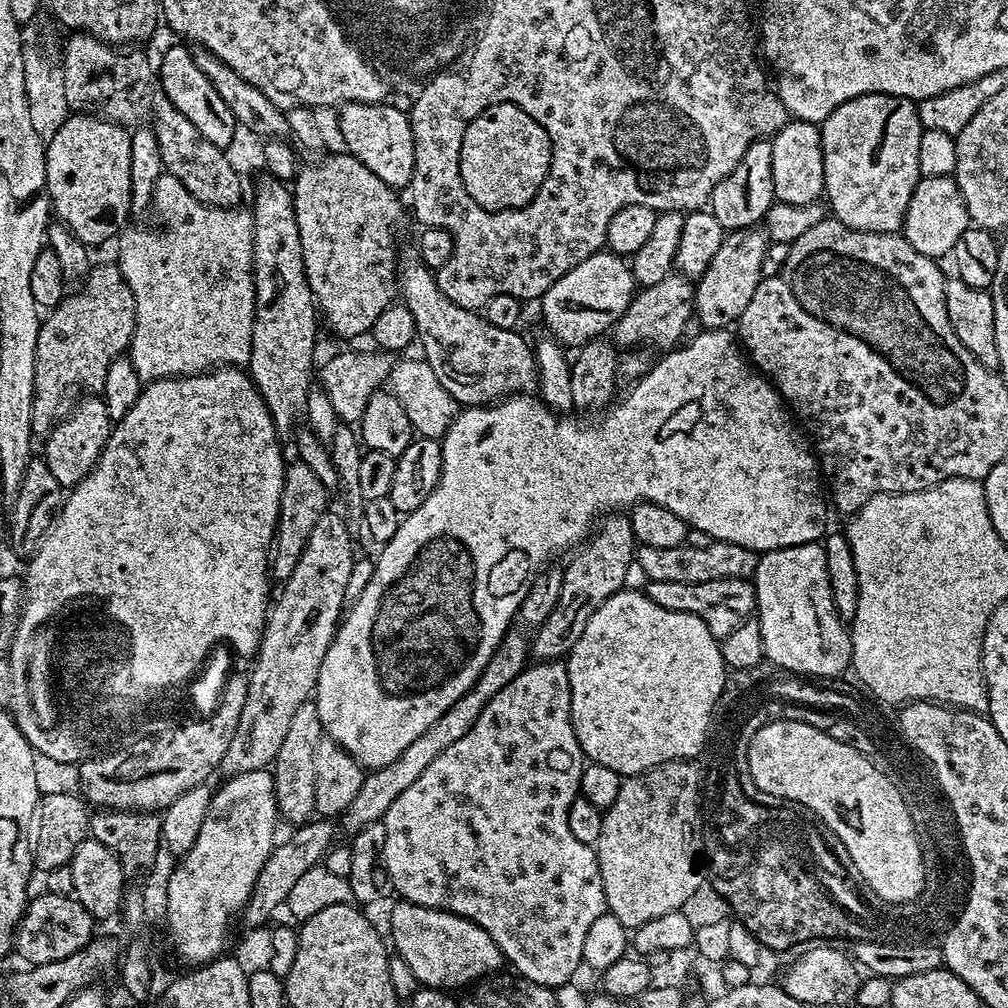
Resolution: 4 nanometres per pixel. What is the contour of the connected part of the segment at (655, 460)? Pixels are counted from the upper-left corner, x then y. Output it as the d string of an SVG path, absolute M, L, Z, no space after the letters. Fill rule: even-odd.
M723 328L705 330L689 345L677 347L661 356L664 357L661 360L659 357L652 368L625 391L628 393L624 397L619 397L620 404L618 400L601 415L605 415L601 420L575 420L575 415L557 414L532 394L517 394L491 406L468 406L457 411L442 437L442 474L438 478L438 486L434 486L430 498L426 498L418 510L407 513L401 519L398 534L394 534L394 538L379 549L380 557L375 557L376 569L370 582L341 619L336 636L330 642L330 650L326 650L326 658L322 658L322 670L318 670L314 699L325 737L353 756L361 768L371 770L386 766L386 762L394 762L394 758L398 758L398 754L402 754L402 750L406 750L418 734L434 726L434 722L438 722L438 718L442 718L442 714L446 714L446 710L454 706L466 690L470 690L504 635L513 627L534 574L555 561L552 559L559 552L567 553L575 549L589 535L598 518L605 514L613 510L628 510L633 504L641 502L658 504L678 514L678 518L685 520L689 528L706 530L713 540L734 542L757 554L799 544L814 544L825 535L829 527L830 508L822 491L822 473L813 445L798 427L783 396L772 387L771 380L750 363L737 337Z

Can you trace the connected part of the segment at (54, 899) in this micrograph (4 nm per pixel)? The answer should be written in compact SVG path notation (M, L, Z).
M47 890L41 893L41 896L33 895L29 899L14 937L15 955L20 955L28 966L70 958L70 954L78 954L78 950L82 950L94 938L92 916L86 906L76 901L75 896L63 896Z

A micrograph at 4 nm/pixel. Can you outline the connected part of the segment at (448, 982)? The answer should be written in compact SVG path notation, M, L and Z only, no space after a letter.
M397 899L388 916L388 928L392 931L390 944L395 955L400 956L414 970L414 978L424 986L443 986L456 990L459 984L483 981L505 967L500 947L470 918L438 908L418 906L409 900Z

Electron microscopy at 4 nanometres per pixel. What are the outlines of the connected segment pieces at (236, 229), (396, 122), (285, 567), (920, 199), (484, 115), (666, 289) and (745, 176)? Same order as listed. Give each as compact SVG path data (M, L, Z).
M162 175L154 186L151 207L156 208L160 215L160 224L164 229L160 236L152 232L144 232L141 236L124 236L120 240L120 260L118 267L120 273L126 278L130 290L134 294L136 303L136 329L132 335L130 345L130 359L134 370L141 382L164 380L167 376L195 376L201 372L207 372L221 366L247 366L250 362L250 350L252 349L252 323L254 322L254 310L256 309L256 291L254 290L254 278L252 277L252 214L243 207L212 208L208 204L198 202L178 178L170 175Z
M392 102L378 104L346 104L339 109L340 136L344 139L347 155L361 160L382 182L403 190L412 182L414 170L414 134L407 111L399 112Z
M299 458L285 463L284 481L282 482L282 498L278 506L278 522L276 523L276 537L272 539L270 549L270 576L273 581L283 582L294 574L294 566L298 566L298 558L306 550L306 542L310 542L310 534L314 525L322 514L329 511L329 489L323 488L314 475L314 470L306 466Z
M925 176L916 183L914 194L910 198L910 206L904 215L902 234L918 250L918 254L926 254L933 258L941 258L955 249L958 238L970 226L966 202L958 190L952 176L930 178Z
M514 103L490 104L464 128L460 177L476 207L487 212L521 208L532 201L551 161L552 140L545 128Z
M673 274L662 278L662 282L657 282L655 286L646 286L640 288L636 295L633 296L626 314L620 320L618 331L614 336L615 343L623 346L652 346L648 344L657 344L660 350L672 350L680 344L681 331L684 329L692 313L696 311L696 290L693 281L689 277Z
M771 139L755 140L746 150L746 154L742 154L738 166L734 166L734 170L730 170L730 174L726 174L726 178L722 178L718 186L714 186L710 210L714 218L722 222L725 230L755 228L767 217L770 206L776 200L773 166L774 150Z

